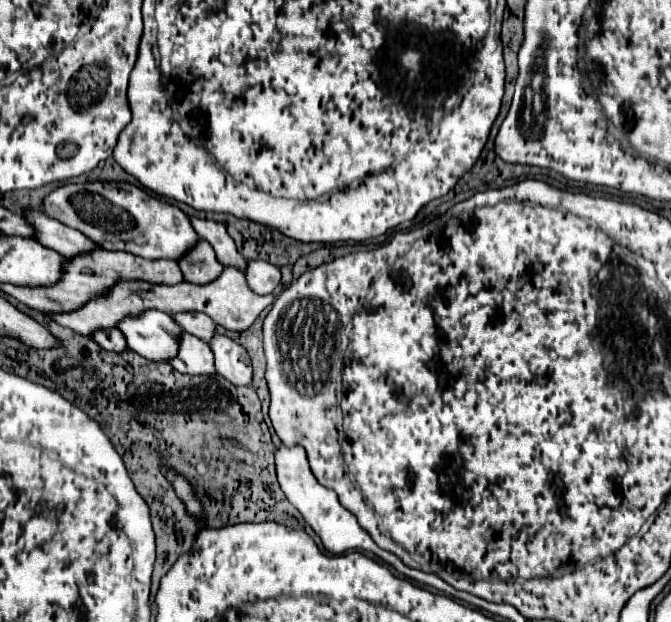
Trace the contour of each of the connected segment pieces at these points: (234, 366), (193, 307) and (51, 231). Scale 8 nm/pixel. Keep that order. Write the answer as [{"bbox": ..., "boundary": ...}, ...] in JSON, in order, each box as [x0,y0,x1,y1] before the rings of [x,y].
[{"bbox":[208,333,252,385],"boundary":[[[218,333],[216,337],[212,337],[212,341],[208,341],[208,345],[214,353],[214,365],[218,375],[226,377],[234,385],[250,385],[252,365],[244,347],[240,347],[230,337]]]},{"bbox":[48,267,274,335],"boundary":[[[224,267],[224,273],[216,281],[212,281],[212,285],[192,285],[188,281],[182,281],[180,285],[148,285],[146,281],[120,281],[120,285],[112,285],[112,289],[104,293],[104,297],[96,297],[88,301],[88,305],[72,313],[48,313],[48,317],[58,325],[68,327],[80,335],[90,335],[94,329],[116,327],[116,323],[126,315],[140,315],[146,309],[160,309],[164,313],[202,311],[224,329],[244,331],[272,303],[274,303],[274,295],[258,297],[246,287],[244,273],[240,269]]]},{"bbox":[24,209,96,257],"boundary":[[[26,209],[24,215],[28,217],[28,221],[32,221],[32,227],[36,229],[36,237],[32,239],[40,241],[40,245],[48,245],[48,249],[64,253],[64,257],[76,257],[80,253],[96,249],[96,243],[92,243],[80,231],[58,223],[56,219],[50,219],[42,211]]]}]

